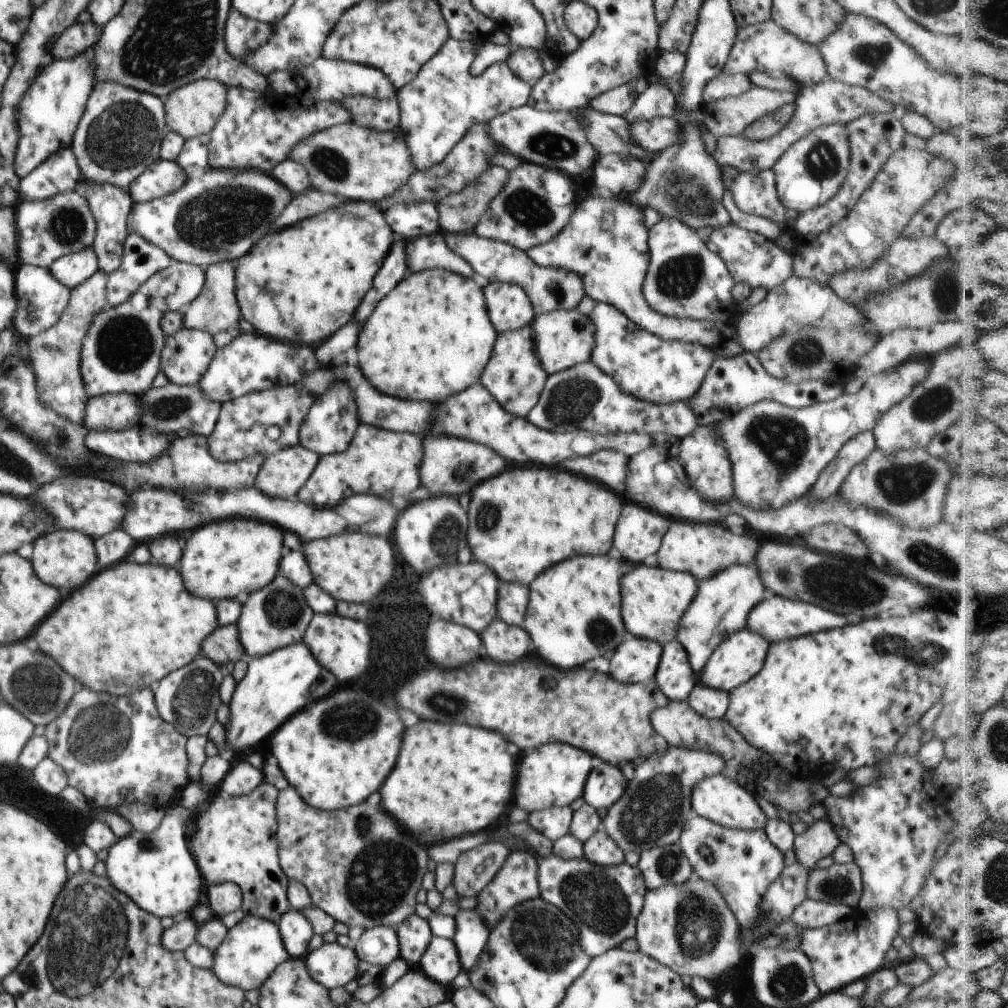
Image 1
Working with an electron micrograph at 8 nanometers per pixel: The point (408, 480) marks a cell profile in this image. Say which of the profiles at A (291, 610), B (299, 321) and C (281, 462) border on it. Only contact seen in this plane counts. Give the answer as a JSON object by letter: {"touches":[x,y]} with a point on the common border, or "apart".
{"A":"apart","B":"apart","C":{"touches":[309,476]}}

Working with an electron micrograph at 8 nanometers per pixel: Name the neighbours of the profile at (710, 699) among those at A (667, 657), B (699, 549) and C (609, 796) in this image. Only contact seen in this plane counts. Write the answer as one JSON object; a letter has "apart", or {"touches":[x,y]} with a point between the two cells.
{"A":{"touches":[689,692]},"B":"apart","C":"apart"}

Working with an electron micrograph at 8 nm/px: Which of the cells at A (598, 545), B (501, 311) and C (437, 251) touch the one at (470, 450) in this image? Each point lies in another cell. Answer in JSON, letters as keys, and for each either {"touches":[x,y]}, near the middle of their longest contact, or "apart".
{"A":{"touches":[488,479]},"B":"apart","C":"apart"}

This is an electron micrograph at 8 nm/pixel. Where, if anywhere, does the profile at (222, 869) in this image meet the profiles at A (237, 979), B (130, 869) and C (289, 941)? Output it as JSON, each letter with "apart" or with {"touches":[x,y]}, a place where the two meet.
{"A":{"touches":[261,917]},"B":{"touches":[194,860]},"C":{"touches":[281,914]}}

